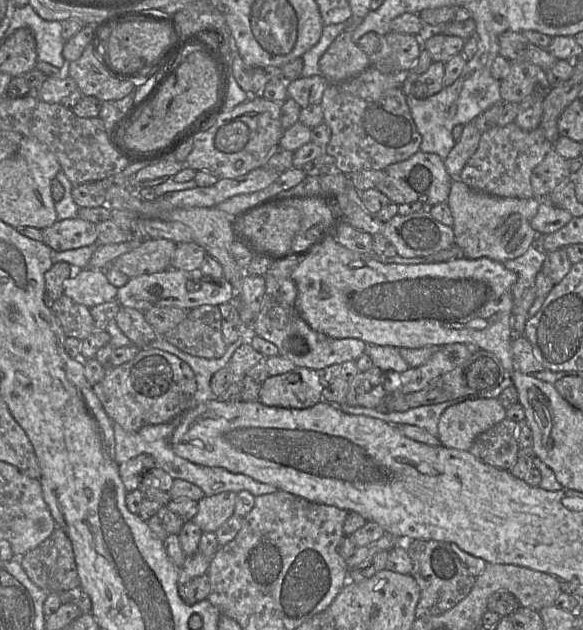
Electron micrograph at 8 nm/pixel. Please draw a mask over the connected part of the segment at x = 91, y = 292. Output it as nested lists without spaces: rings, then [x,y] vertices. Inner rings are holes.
[[[77,269],[63,284],[65,296],[88,308],[117,300],[117,292],[102,269]]]

